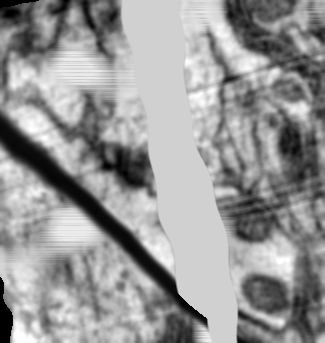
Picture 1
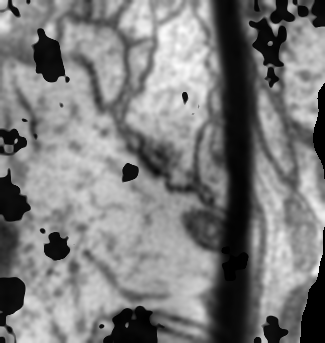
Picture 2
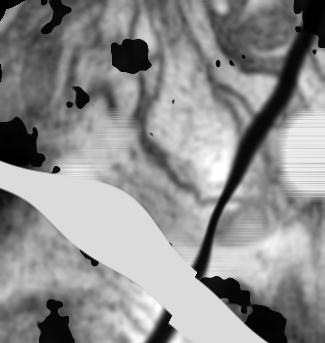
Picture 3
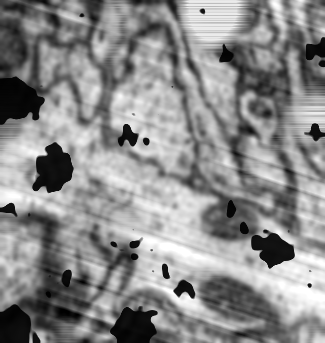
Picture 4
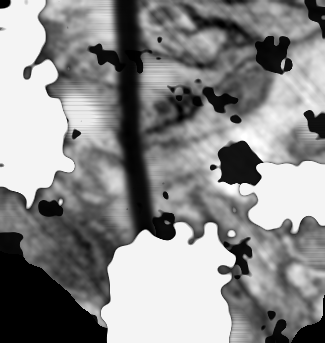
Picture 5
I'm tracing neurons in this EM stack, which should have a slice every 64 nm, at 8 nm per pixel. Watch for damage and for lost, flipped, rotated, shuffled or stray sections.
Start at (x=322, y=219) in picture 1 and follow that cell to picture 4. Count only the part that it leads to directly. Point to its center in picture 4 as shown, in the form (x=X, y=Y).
(x=262, y=168)

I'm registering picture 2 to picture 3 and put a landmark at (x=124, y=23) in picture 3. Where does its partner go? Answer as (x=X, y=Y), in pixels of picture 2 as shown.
(x=111, y=10)

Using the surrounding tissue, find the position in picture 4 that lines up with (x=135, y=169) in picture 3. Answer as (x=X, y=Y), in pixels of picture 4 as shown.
(x=89, y=155)

